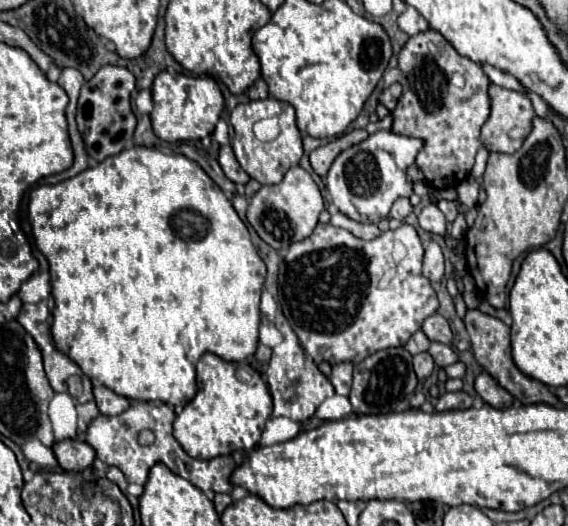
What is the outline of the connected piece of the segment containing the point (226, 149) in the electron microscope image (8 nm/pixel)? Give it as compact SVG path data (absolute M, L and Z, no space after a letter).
M226 144L226 146L220 146L220 152L218 152L218 164L222 166L224 174L228 180L232 180L236 186L244 186L248 182L248 174L240 168L240 164L236 162L234 158L234 152L232 152L232 146Z

